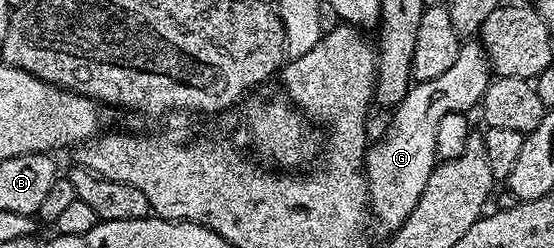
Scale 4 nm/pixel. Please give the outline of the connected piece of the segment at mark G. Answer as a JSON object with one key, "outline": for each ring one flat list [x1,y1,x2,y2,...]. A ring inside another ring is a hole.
{"outline":[[470,39,463,44,462,50,456,55,456,63,444,71,444,75,436,75,436,79,428,79,411,84,410,90,406,93,406,98,393,110,394,122,390,125,390,130,367,148,364,158,364,172,368,182,368,209,374,217,388,231,395,231,404,224,421,193,428,183,429,176,432,175,438,152,436,151,436,127,440,127,440,119,444,115,453,113,469,114,470,108,477,106,482,100,484,91,490,86,492,80,492,70,486,56,486,50,482,48,477,40]]}

